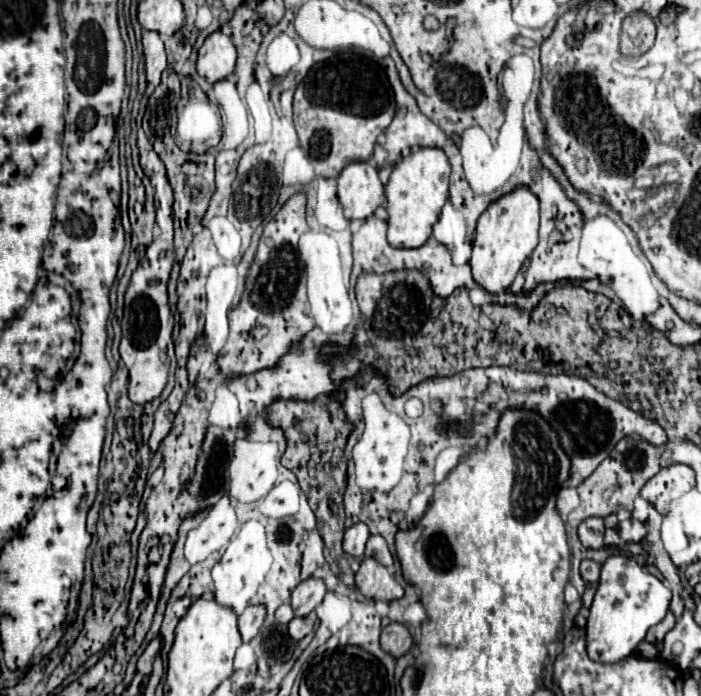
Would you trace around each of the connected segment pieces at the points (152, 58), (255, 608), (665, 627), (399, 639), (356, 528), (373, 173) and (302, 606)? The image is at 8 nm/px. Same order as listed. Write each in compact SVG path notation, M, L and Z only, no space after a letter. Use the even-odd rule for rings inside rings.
M144 31L142 33L142 45L144 45L144 63L146 63L146 79L150 85L160 83L160 75L166 69L166 51L160 35L156 31Z
M248 605L244 613L238 617L238 629L242 635L242 641L250 641L258 635L262 623L266 617L266 607L264 605Z
M668 611L666 617L664 617L664 621L660 621L658 625L654 625L652 629L648 629L646 641L648 641L648 643L658 643L658 641L662 641L664 635L666 635L672 627L674 627L674 615L672 615L672 611Z
M390 623L388 627L382 629L380 645L388 655L392 655L396 659L406 655L412 647L412 637L410 637L408 627L402 623Z
M356 523L344 533L344 551L352 557L362 557L364 555L364 545L370 537L370 531L364 523Z
M352 161L348 163L342 173L338 175L338 199L344 207L344 215L348 219L366 219L376 211L378 205L384 205L386 193L384 193L384 183L380 181L378 167L372 161Z
M310 577L302 581L294 591L292 591L292 609L296 617L306 617L310 611L314 611L320 601L326 595L326 585L322 579Z

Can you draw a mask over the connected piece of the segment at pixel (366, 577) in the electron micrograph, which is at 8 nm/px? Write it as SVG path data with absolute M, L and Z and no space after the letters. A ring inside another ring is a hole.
M364 557L360 569L356 573L356 585L364 597L376 601L394 601L404 595L404 589L396 583L396 579L372 557Z

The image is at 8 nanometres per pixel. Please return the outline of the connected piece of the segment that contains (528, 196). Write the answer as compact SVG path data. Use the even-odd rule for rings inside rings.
M520 185L510 193L496 199L478 219L474 249L470 257L472 277L478 285L488 289L490 293L500 293L508 289L520 271L522 263L534 251L538 243L538 227L540 227L540 203L538 197L526 187Z

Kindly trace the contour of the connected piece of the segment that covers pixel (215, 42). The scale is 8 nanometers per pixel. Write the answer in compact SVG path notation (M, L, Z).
M216 31L206 37L204 45L198 51L198 75L206 77L210 83L216 83L228 77L236 65L236 49L228 35Z

